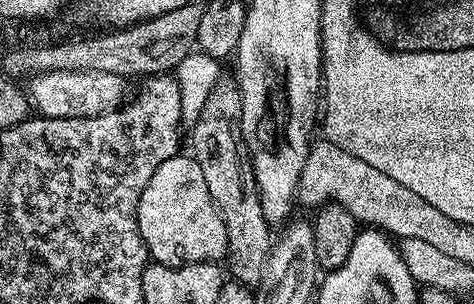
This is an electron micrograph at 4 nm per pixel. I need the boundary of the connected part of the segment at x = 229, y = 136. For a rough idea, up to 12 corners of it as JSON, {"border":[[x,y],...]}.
{"border":[[219,80],[189,126],[224,219],[228,273],[257,286],[270,254],[242,96]]}

